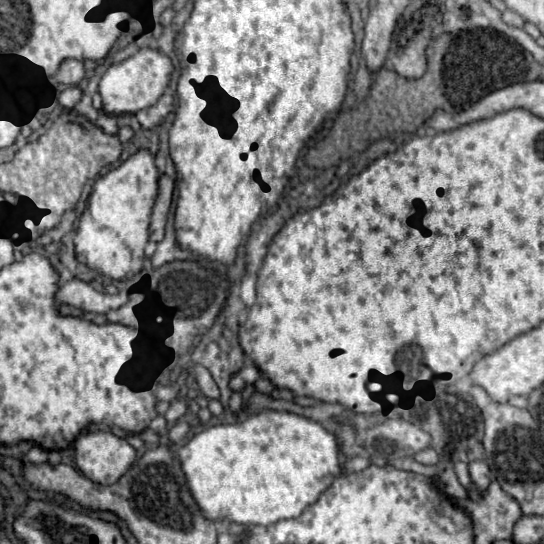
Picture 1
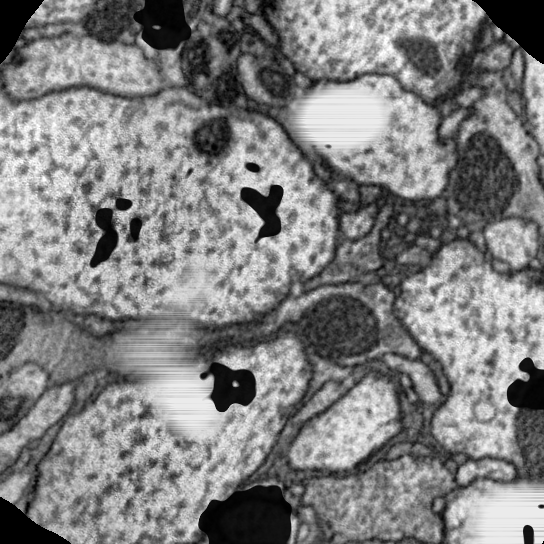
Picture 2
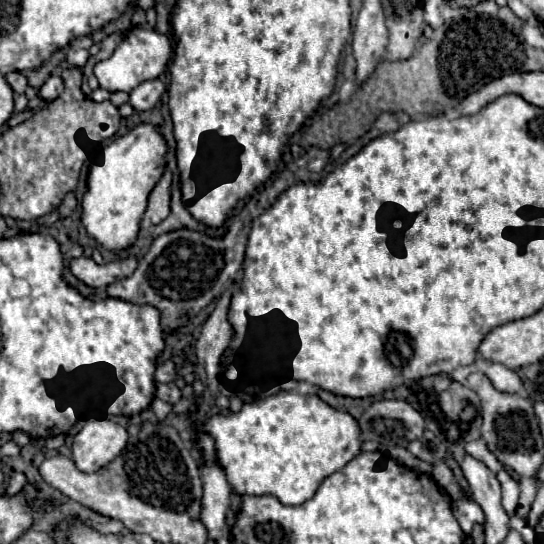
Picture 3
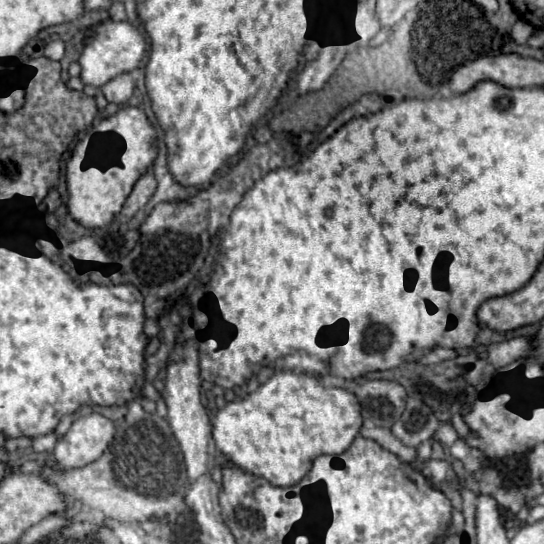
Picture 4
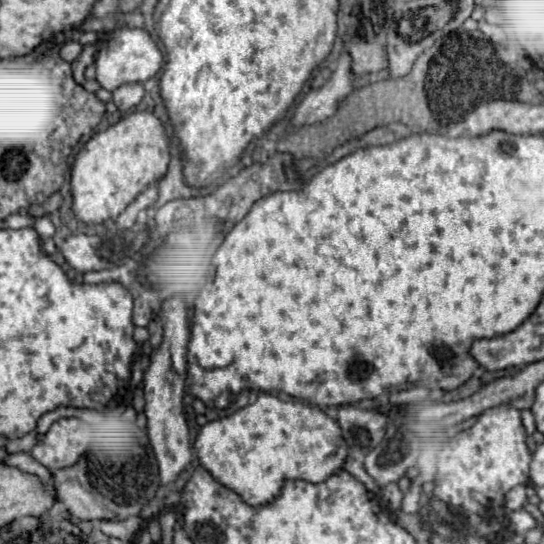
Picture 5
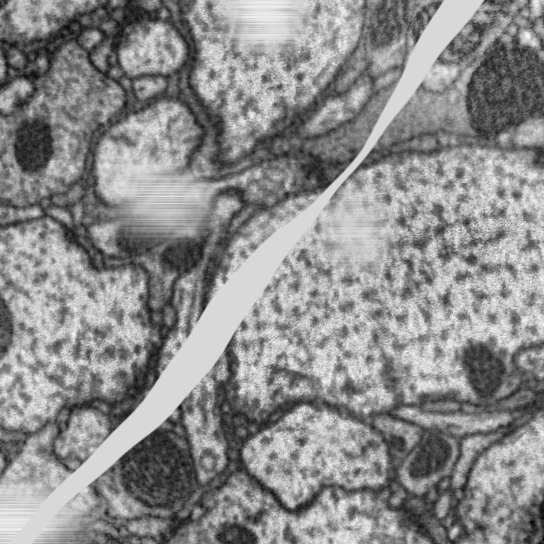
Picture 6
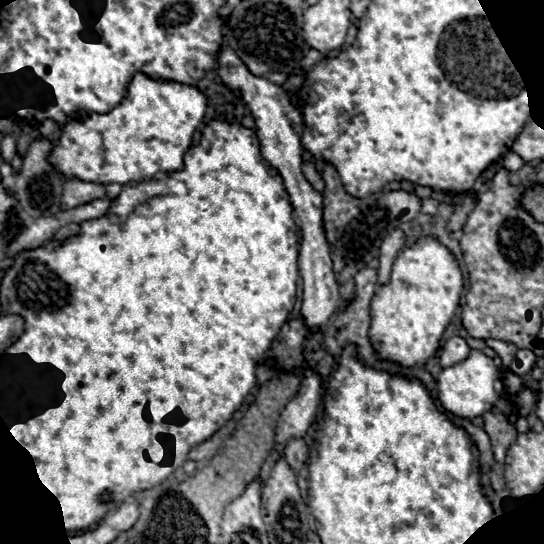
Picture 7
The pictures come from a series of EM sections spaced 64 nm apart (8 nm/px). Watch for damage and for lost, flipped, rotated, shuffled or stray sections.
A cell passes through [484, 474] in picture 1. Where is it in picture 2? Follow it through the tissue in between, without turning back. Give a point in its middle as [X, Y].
[222, 3]

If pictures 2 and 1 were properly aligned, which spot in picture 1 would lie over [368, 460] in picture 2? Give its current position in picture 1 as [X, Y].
[89, 198]

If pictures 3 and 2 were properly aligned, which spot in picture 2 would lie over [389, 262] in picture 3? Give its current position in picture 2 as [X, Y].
[172, 210]

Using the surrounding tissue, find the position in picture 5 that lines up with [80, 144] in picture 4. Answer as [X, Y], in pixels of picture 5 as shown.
[84, 146]

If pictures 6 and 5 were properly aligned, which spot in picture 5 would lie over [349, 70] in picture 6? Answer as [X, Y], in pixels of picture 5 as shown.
[321, 73]

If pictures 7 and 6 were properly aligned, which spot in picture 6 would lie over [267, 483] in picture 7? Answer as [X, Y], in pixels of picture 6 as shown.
[381, 77]

